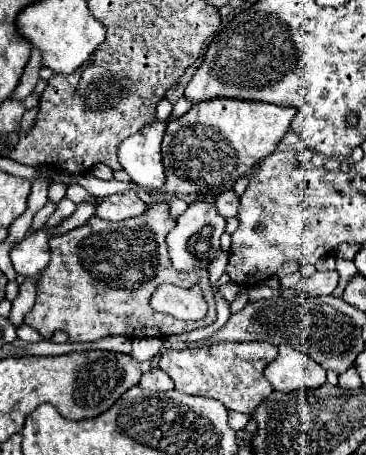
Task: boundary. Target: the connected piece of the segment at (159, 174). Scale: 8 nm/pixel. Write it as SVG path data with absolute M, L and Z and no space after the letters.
M153 120L137 134L119 144L119 162L137 186L145 190L159 190L165 184L165 168L161 162L161 140L165 122Z

